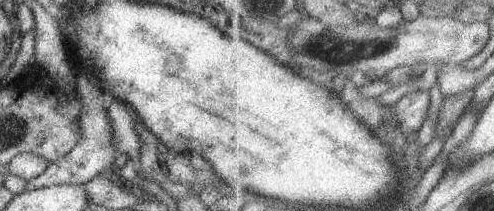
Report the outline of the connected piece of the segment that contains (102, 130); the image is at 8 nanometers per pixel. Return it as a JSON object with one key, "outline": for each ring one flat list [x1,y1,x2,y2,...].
{"outline":[[80,65,76,66,78,73,76,90,82,101,82,109,79,112,80,138,77,145,68,153,59,158,36,178,28,181,26,191,51,187,54,185,85,185,96,178,104,169,116,168,116,159,119,154,114,146,112,136,112,121,106,110,108,93,102,89,102,84,94,77,94,74,80,71]]}

